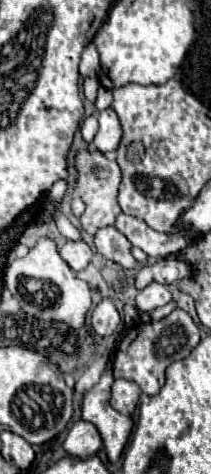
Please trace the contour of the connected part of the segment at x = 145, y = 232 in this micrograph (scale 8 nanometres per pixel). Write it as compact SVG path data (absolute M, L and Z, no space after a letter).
M123 212L115 220L115 228L119 232L123 232L133 246L141 248L151 258L163 258L163 256L167 256L171 252L179 252L179 250L187 248L187 244L191 244L191 236L171 236L171 234L155 232L147 224L143 224L143 220L123 214Z

